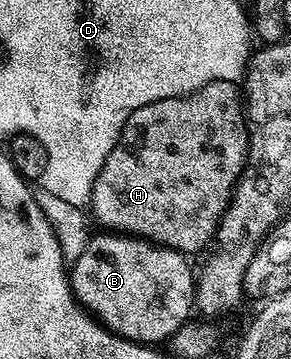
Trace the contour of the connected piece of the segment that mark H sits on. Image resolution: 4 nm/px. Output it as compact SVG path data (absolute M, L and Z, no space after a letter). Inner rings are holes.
M212 79L188 95L174 95L141 105L141 109L131 114L113 153L109 153L91 187L89 211L103 226L100 228L145 239L158 247L181 251L188 257L216 238L216 232L224 222L223 214L228 214L235 188L248 162L245 99L240 88L238 91L235 87L238 86L230 79Z

